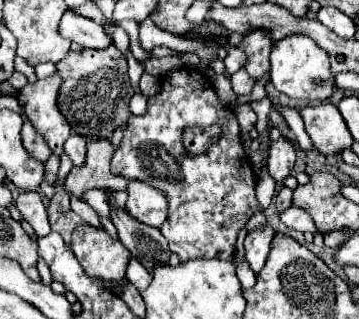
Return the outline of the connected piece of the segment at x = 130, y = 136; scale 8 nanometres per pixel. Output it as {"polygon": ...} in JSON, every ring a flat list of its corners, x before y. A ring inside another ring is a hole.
{"polygon":[[191,68,171,70,167,76,161,78,161,90,149,98,147,112,143,116,129,118,119,150,113,156,111,170,113,174,125,176,127,180,143,180,165,192,169,200,169,218,167,218,167,224,161,226,161,234,167,238,169,250,181,256,183,262,191,258,233,260,235,240,237,240,239,230,247,224,247,220,255,212,259,212,259,202,255,198,255,174,245,154,245,148,241,146,239,122,235,114,225,104,219,102,215,90,211,88,207,78,199,70,191,70],[213,124,221,128,219,140,211,144,209,150,205,150,203,154,187,152,183,146,183,138,181,138,183,130,189,126,207,128],[165,150,177,162,165,162]]}

